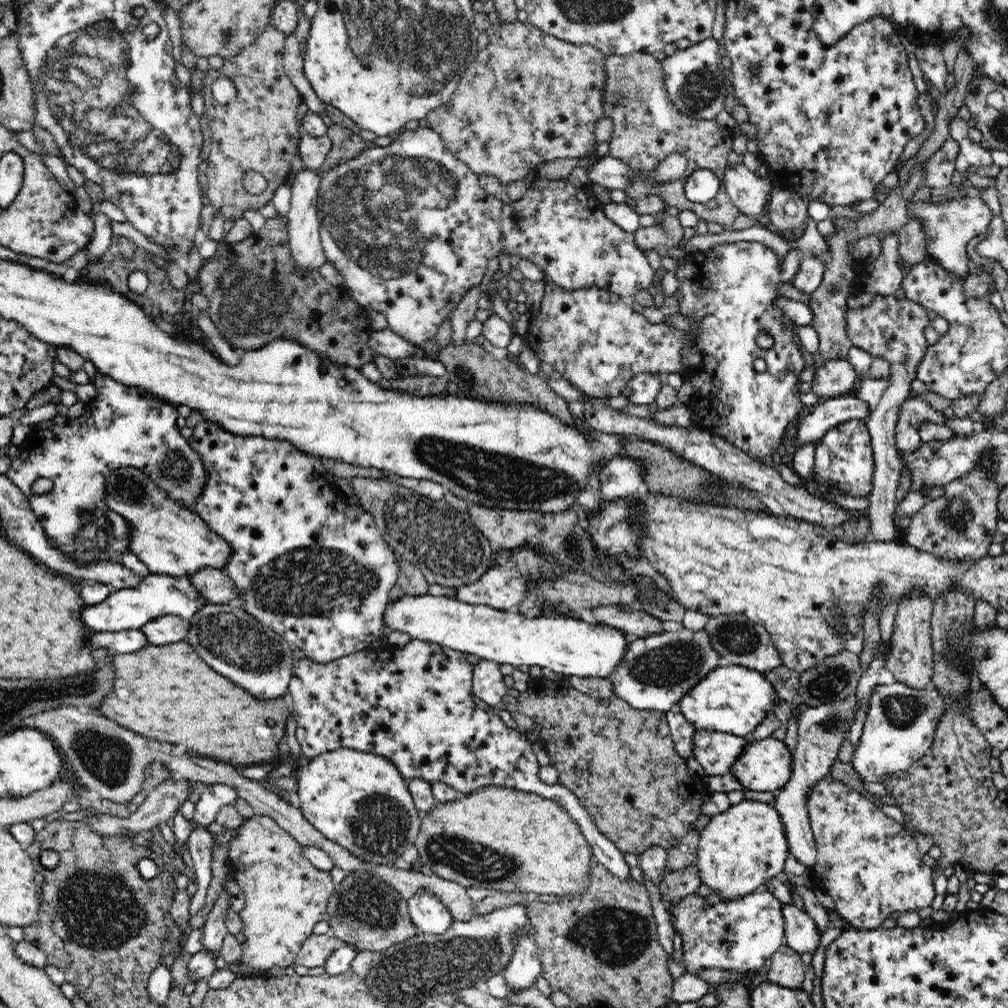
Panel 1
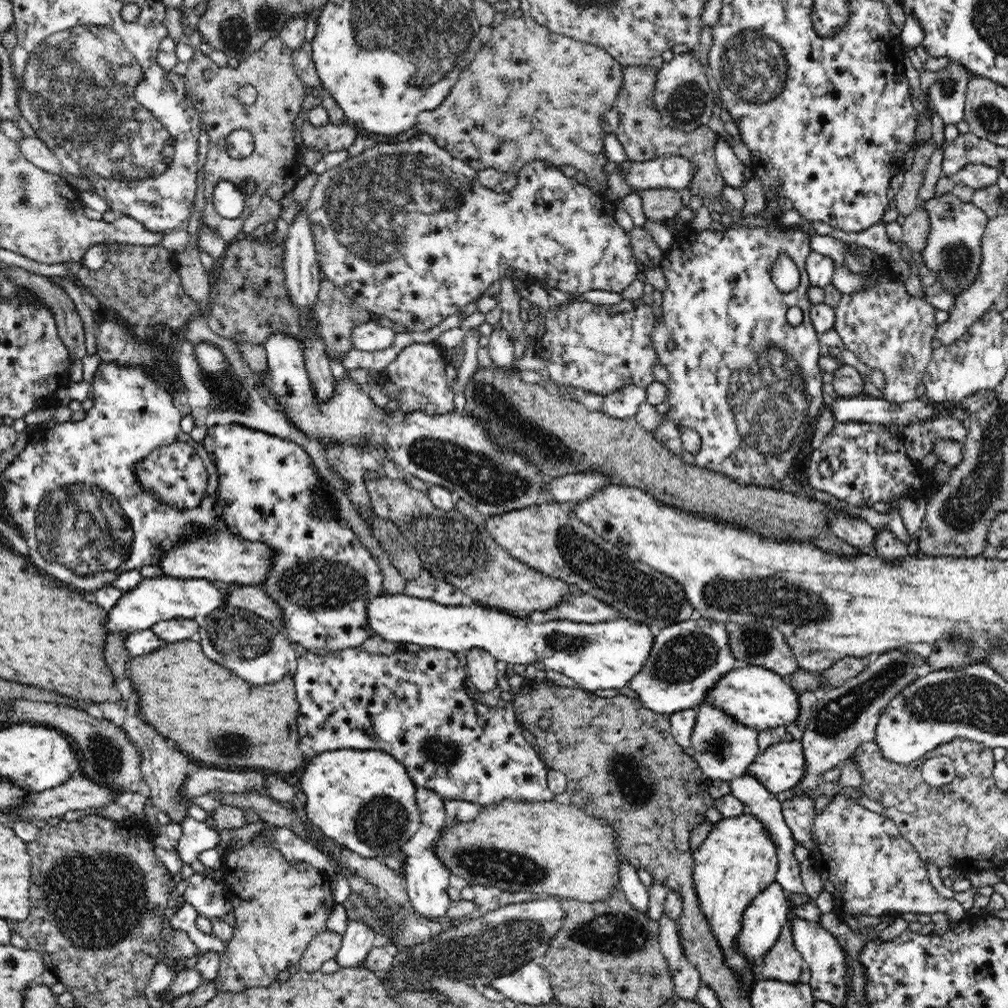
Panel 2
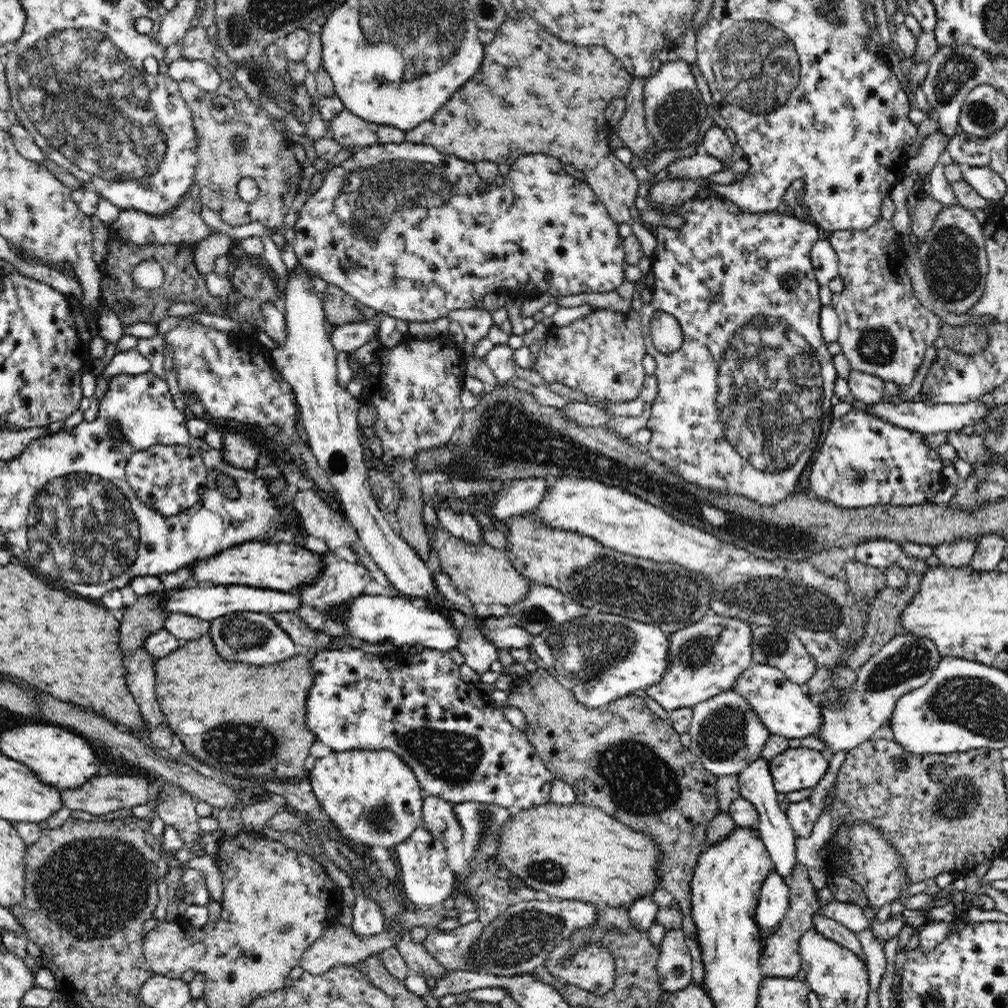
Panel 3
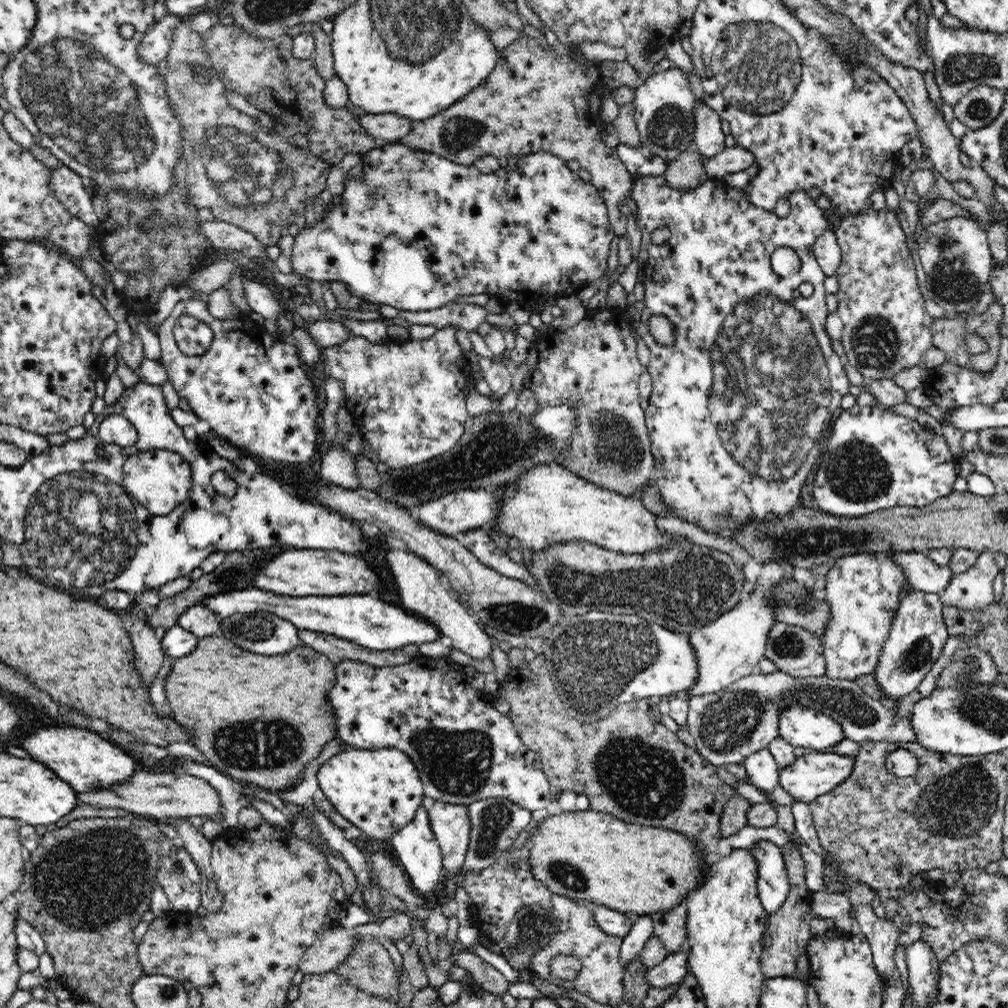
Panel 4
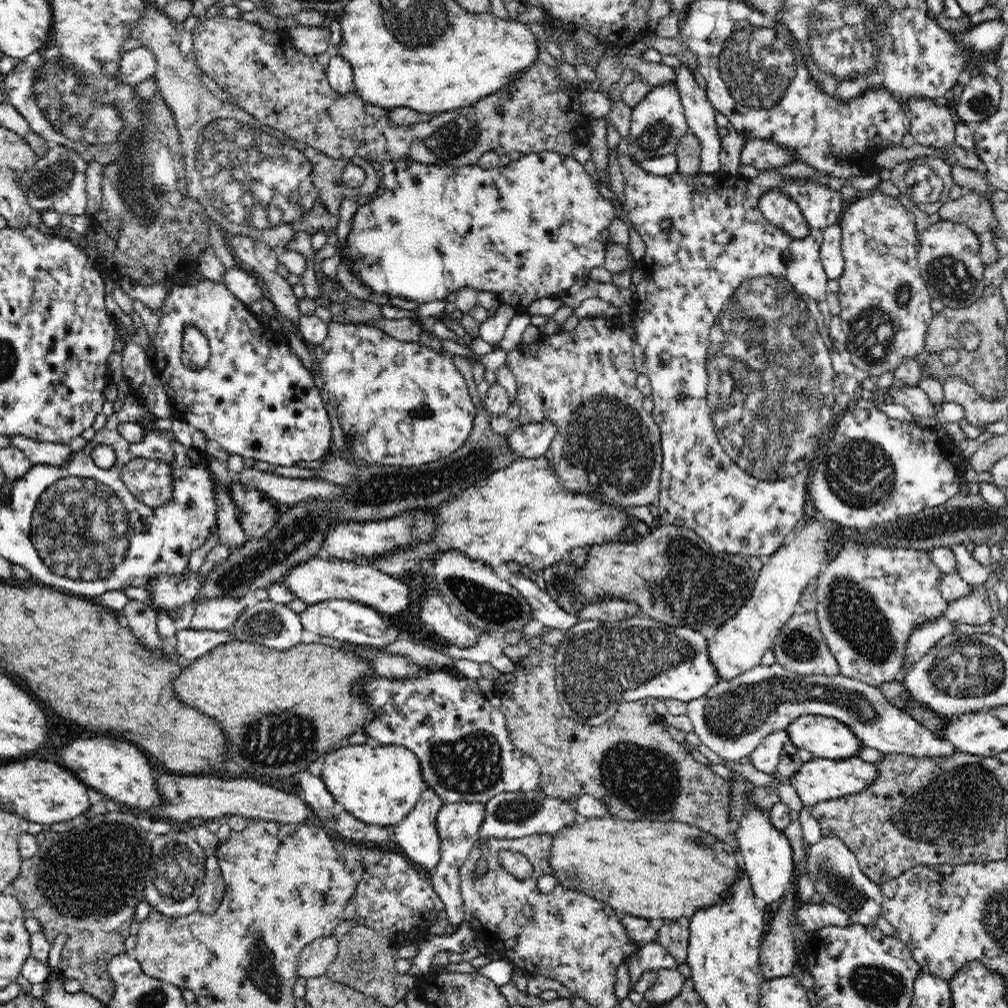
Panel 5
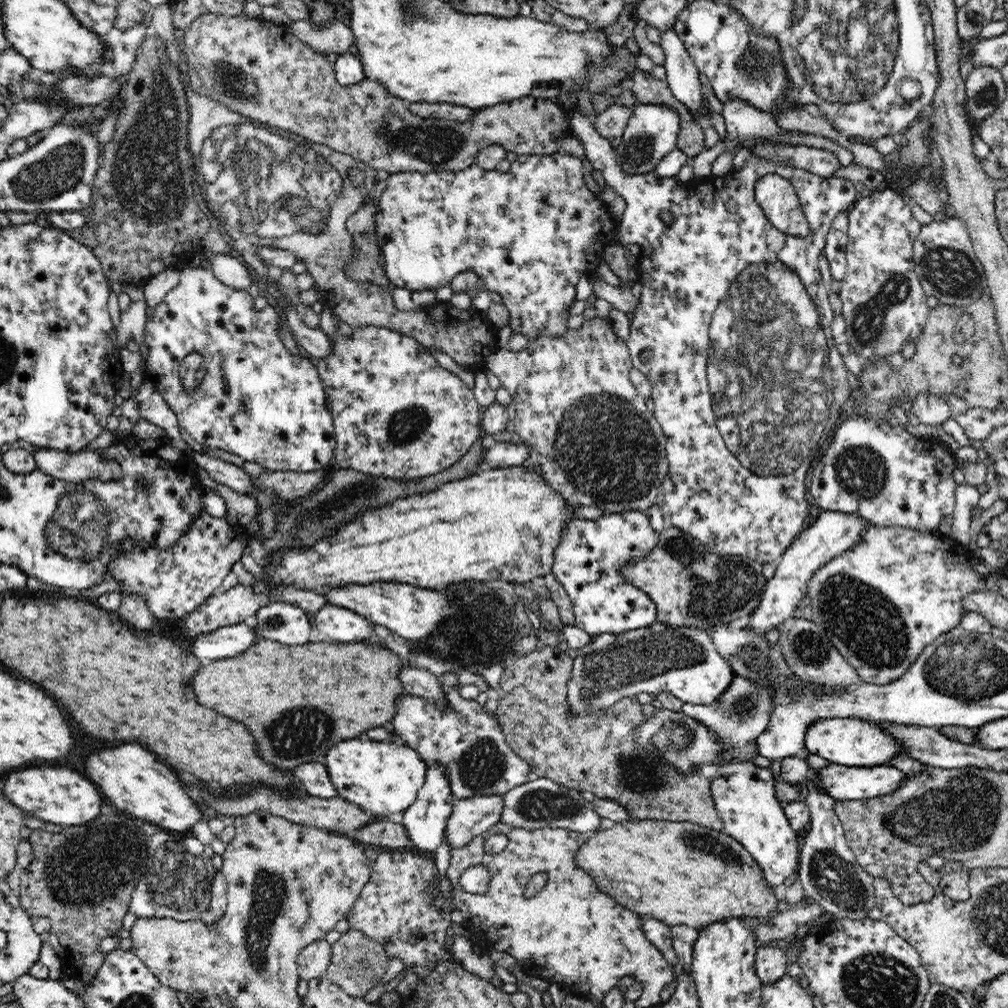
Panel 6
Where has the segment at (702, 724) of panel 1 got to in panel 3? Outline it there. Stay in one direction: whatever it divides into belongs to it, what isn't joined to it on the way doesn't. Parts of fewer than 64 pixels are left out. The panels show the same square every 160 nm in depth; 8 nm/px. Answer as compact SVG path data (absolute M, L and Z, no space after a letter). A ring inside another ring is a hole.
M751 664L731 686L731 689L746 699L770 733L790 738L817 738L822 724L821 709L806 696L801 685L788 680L785 674L769 664Z

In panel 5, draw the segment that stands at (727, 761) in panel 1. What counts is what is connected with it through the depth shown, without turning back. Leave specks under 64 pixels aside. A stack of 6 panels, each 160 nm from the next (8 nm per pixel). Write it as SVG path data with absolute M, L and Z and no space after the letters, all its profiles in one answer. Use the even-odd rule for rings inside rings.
M776 662L770 666L760 663L732 680L718 681L704 696L687 703L685 715L692 722L693 732L698 736L698 741L727 761L739 761L744 756L750 756L766 736L784 730L802 715L822 715L839 720L858 737L863 746L884 754L902 753L916 757L946 758L958 752L952 744L942 740L913 716L886 701L878 687L840 674L802 676L790 672Z

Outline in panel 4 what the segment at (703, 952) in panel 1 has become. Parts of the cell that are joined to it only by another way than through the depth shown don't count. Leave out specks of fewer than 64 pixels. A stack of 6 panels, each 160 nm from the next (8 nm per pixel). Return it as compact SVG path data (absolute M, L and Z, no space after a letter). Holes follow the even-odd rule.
M769 840L754 842L751 854L758 862L757 891L764 910L770 915L788 898L790 885L781 847Z

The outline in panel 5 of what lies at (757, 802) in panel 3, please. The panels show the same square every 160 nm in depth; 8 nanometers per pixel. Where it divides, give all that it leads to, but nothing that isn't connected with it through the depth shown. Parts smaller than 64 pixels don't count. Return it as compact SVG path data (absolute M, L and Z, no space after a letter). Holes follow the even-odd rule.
M787 728L778 730L778 732L772 732L772 734L766 736L766 738L758 744L756 750L749 756L750 762L756 770L766 772L766 774L774 774L784 744L791 743L786 729Z

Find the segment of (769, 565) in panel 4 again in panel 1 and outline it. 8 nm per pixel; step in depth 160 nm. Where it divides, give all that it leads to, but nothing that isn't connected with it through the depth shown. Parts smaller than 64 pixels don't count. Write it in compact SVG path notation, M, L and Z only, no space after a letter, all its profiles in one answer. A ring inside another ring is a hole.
M682 627L646 638L633 637L609 679L612 680L614 695L625 700L631 707L667 713L677 708L682 696L720 663L722 659L703 629L692 631Z

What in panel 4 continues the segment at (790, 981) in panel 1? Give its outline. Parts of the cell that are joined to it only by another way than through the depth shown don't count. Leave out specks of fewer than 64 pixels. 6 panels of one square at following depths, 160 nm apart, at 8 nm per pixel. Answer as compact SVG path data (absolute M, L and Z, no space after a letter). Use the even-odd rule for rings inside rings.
M778 805L776 810L778 816L776 827L787 834L791 834L791 840L788 841L788 844L781 847L782 857L784 857L784 863L786 863L790 890L788 898L786 898L779 910L768 916L761 952L761 971L766 979L792 977L796 972L798 956L805 954L806 945L814 938L810 929L810 920L815 917L810 908L812 892L806 886L805 863L800 851L797 849L797 840L800 840L800 836L794 829L794 816L792 815L791 806L780 806L779 808Z

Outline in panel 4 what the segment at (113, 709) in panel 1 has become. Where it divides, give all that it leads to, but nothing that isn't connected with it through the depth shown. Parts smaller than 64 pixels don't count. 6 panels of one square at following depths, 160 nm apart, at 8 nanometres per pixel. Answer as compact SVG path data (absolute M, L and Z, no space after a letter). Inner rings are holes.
M214 634L198 639L196 648L190 654L173 662L174 668L168 676L168 682L165 682L165 691L168 698L166 702L172 706L174 720L192 734L192 742L206 756L206 762L236 782L254 782L273 792L294 785L301 780L302 770L318 756L324 744L337 738L333 710L327 703L327 692L334 684L335 663L308 645L302 643L286 654L264 656L242 650L227 638ZM260 704L266 714L270 710L270 718L244 718L256 716L256 708ZM230 722L232 742L204 742L214 736L220 738L222 732L228 732Z

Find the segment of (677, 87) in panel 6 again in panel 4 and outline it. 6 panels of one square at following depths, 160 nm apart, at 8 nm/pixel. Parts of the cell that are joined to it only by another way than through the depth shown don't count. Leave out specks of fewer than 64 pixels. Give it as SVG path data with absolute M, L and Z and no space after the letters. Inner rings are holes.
M700 99L694 107L693 147L704 157L716 156L726 148L720 116Z

